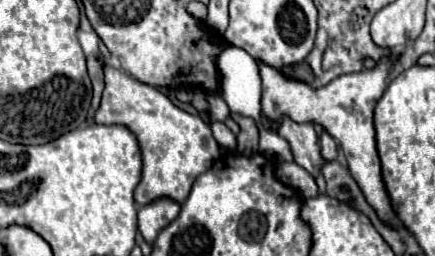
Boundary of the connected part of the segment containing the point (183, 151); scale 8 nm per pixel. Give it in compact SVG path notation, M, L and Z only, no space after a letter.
M105 66L105 90L93 120L97 124L123 124L137 136L143 154L143 178L135 190L135 202L139 206L159 198L181 204L189 196L195 178L219 158L219 144L201 116L181 110L157 88L133 80L111 66Z

